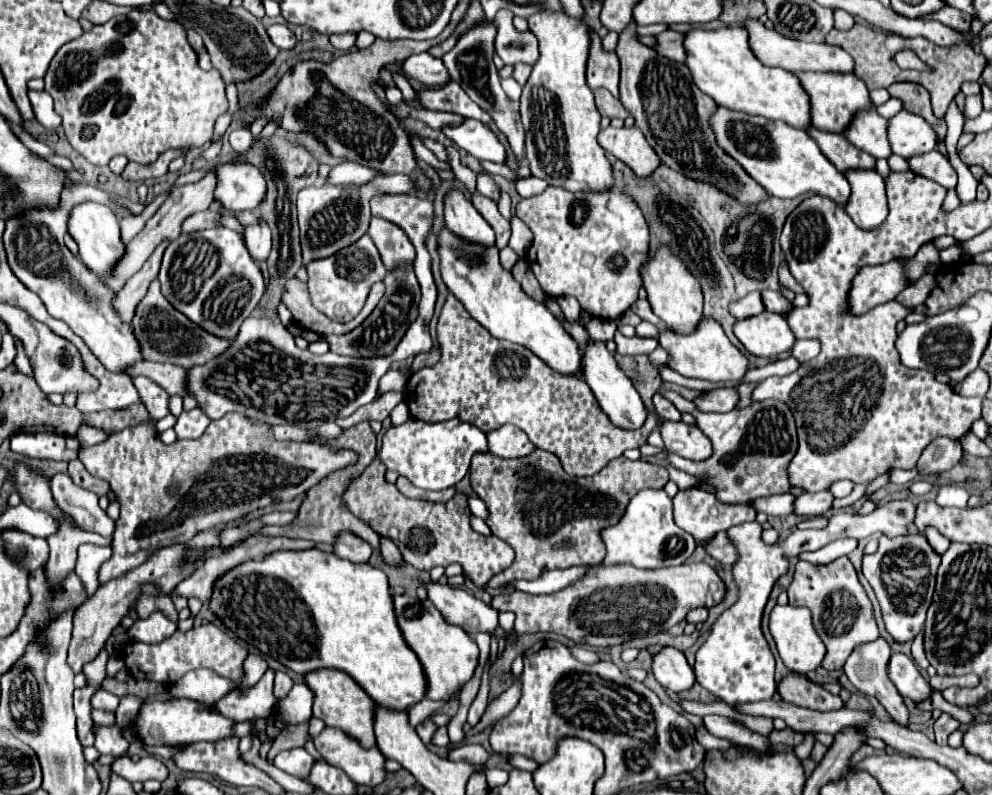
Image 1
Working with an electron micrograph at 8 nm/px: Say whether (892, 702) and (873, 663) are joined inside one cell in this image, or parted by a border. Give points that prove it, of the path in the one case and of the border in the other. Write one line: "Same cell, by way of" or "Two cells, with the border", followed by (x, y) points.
Same cell, by way of (877, 683)

